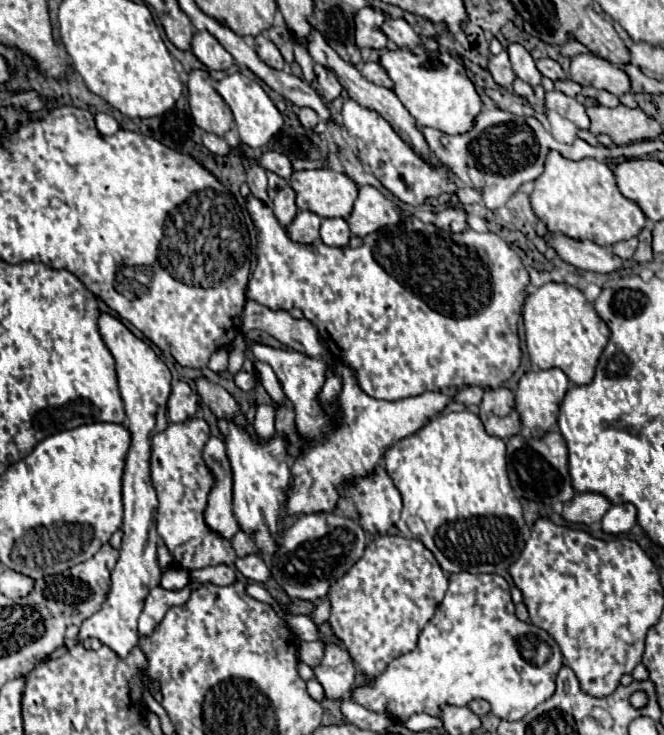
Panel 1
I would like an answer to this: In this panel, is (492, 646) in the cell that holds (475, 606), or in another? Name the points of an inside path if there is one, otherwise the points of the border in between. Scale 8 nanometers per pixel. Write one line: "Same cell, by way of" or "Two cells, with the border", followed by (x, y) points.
Same cell, by way of (474, 628)

